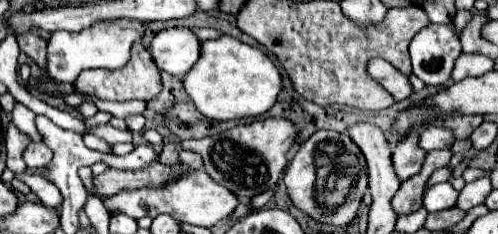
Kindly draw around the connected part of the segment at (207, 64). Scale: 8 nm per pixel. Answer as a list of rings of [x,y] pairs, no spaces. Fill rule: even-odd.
[[[223,35],[217,41],[203,41],[201,57],[185,75],[183,83],[195,107],[213,121],[261,117],[277,103],[283,89],[281,73],[271,57],[265,51],[241,43],[229,35]]]

